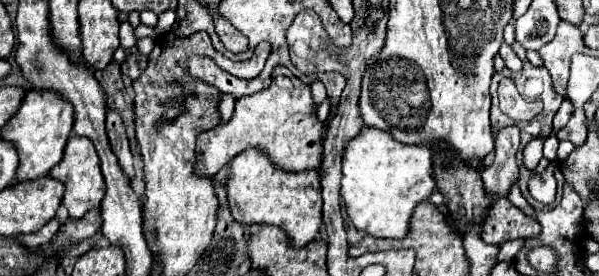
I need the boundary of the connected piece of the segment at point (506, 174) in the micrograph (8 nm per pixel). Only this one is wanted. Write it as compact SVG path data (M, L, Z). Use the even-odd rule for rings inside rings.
M503 128L495 136L495 158L489 168L481 172L485 190L493 194L493 202L509 194L509 186L519 178L519 168L515 162L515 152L519 150L519 130Z

